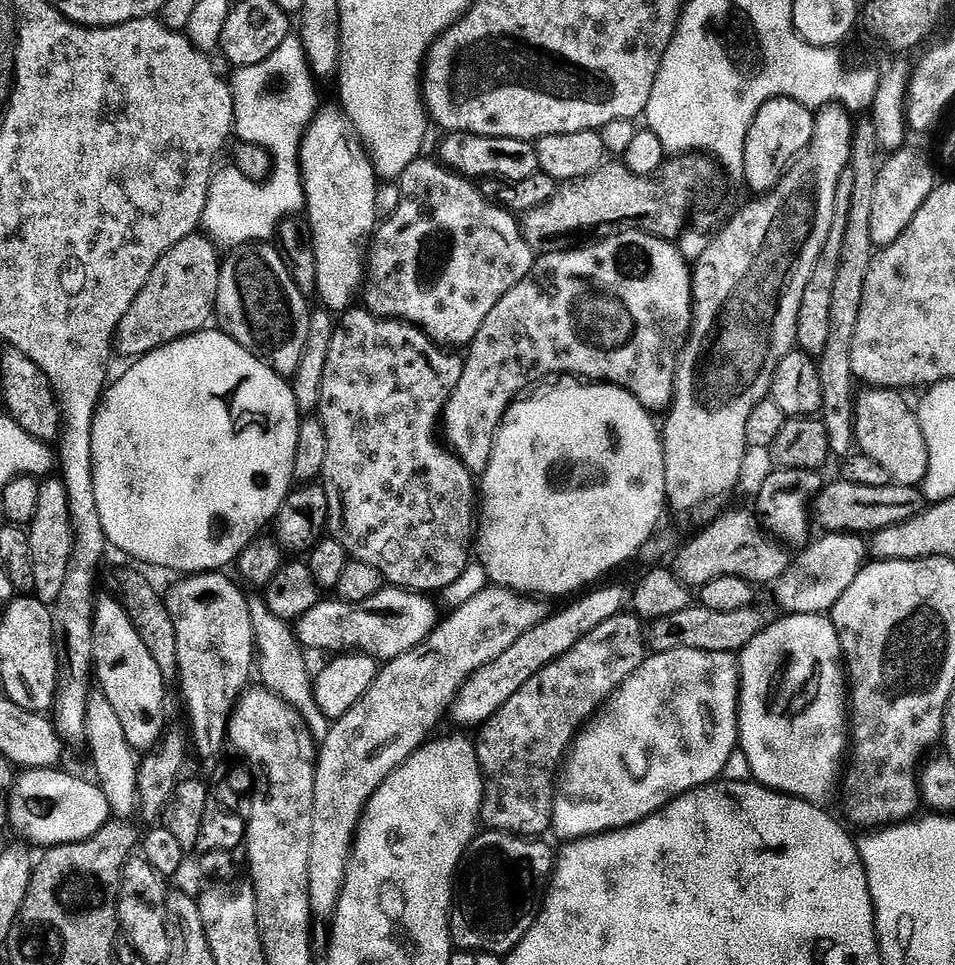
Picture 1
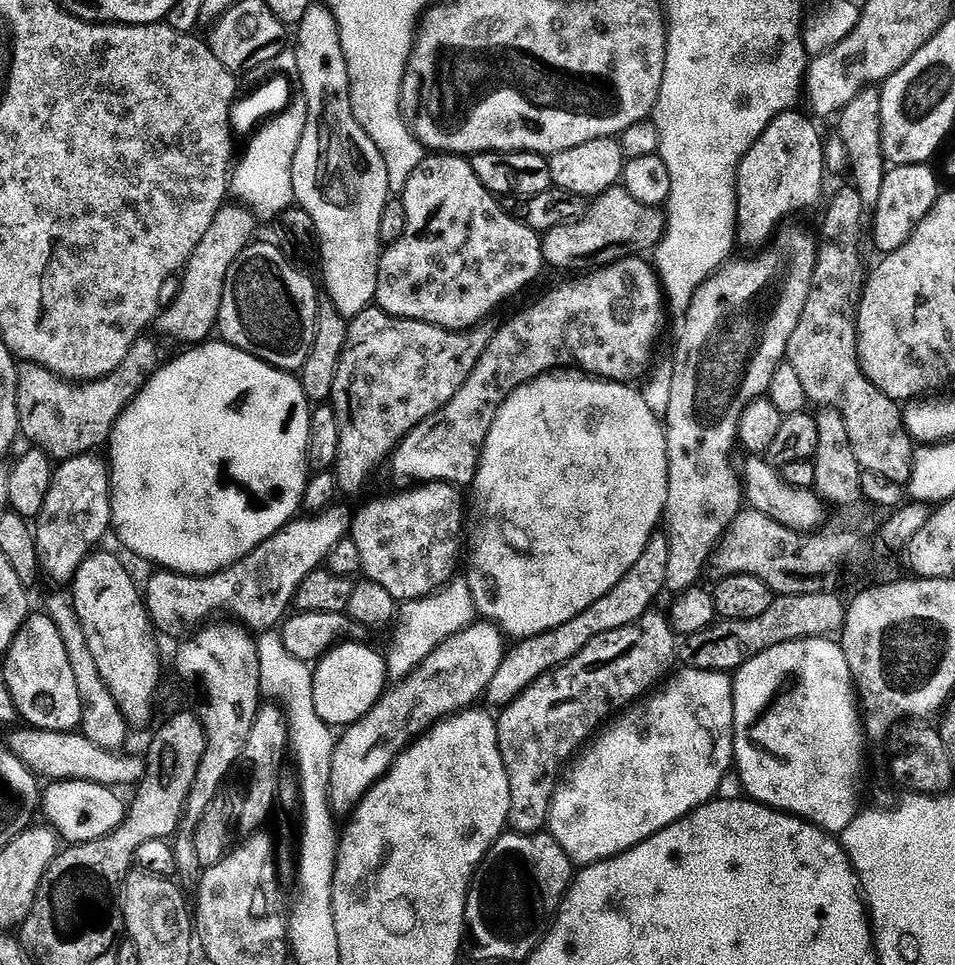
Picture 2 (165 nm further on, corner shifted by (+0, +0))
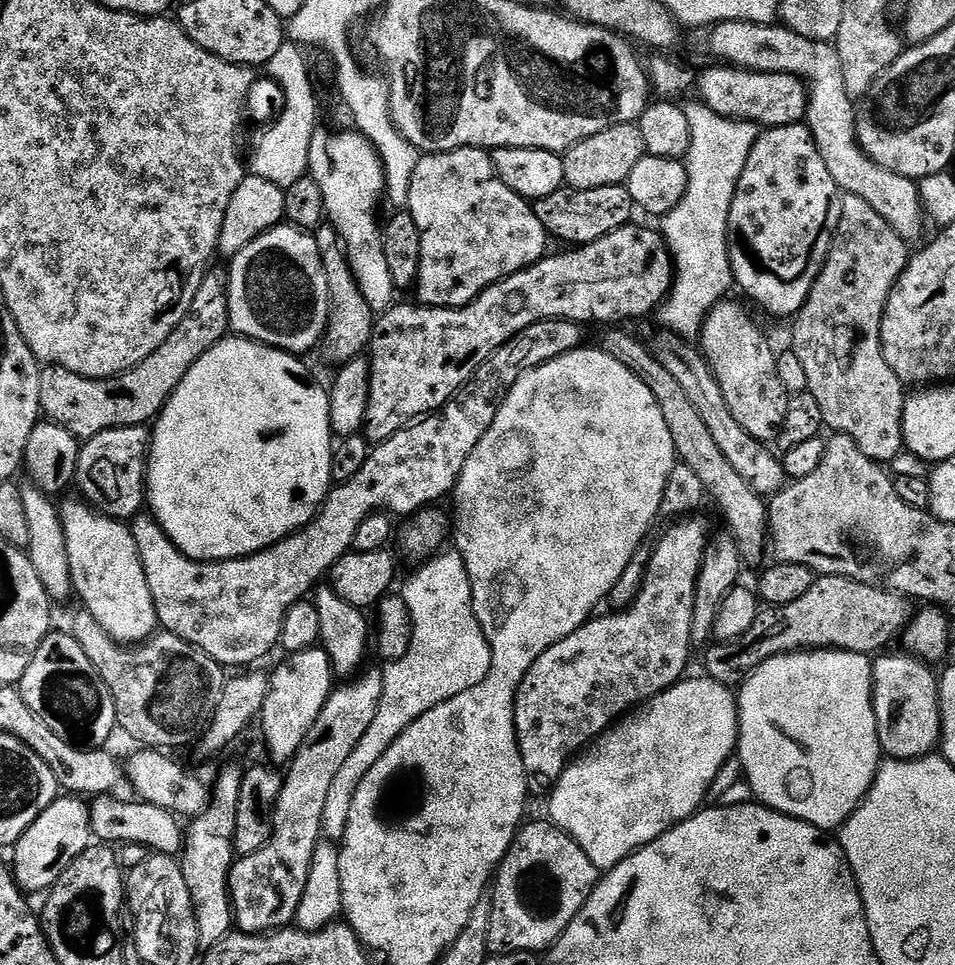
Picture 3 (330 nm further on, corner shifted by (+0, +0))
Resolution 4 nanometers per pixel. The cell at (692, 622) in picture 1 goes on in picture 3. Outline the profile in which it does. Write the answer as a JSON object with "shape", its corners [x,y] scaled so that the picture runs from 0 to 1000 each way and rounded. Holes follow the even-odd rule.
{"shape":[[[860,597],[840,616],[818,630],[808,630],[804,635],[793,637],[787,648],[771,663],[747,666],[747,672],[737,680],[736,699],[749,709],[771,711],[788,696],[794,689],[812,680],[822,680],[828,676],[849,676],[851,674],[870,674],[872,676],[920,677],[933,659],[943,654],[945,648],[952,641],[952,623],[935,613],[925,613],[906,605],[895,605],[893,601],[883,601],[876,597]]]}

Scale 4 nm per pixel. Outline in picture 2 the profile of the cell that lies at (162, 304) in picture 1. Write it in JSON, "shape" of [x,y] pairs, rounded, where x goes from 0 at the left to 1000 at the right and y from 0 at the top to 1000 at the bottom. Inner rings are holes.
{"shape":[[[243,209],[231,216],[224,226],[220,238],[212,242],[212,251],[203,259],[195,277],[192,279],[193,291],[184,303],[184,312],[173,318],[170,333],[173,340],[184,348],[191,348],[197,354],[214,354],[227,339],[232,317],[232,305],[237,296],[237,280],[241,280],[241,272],[253,263],[253,259],[265,252],[268,240],[268,228],[263,215],[251,209]]]}

